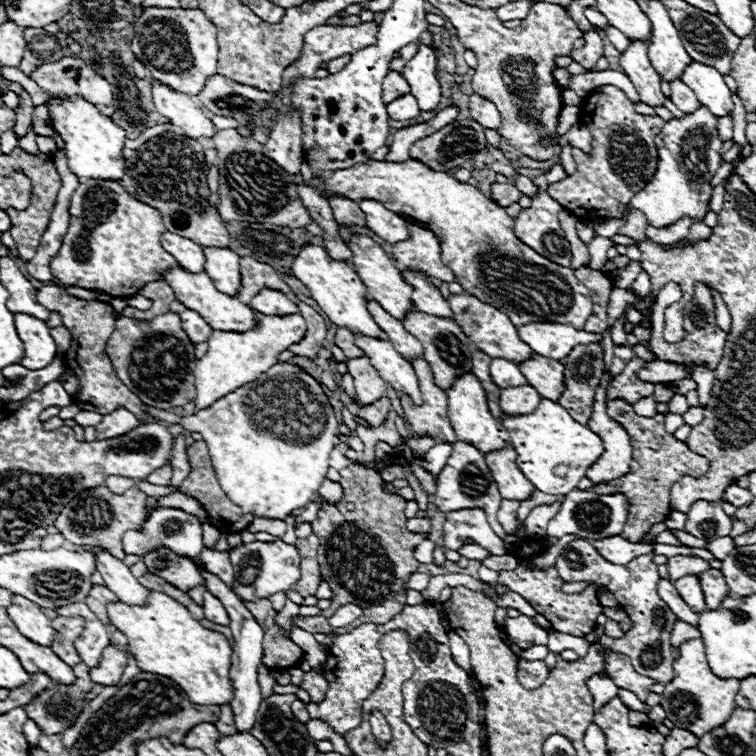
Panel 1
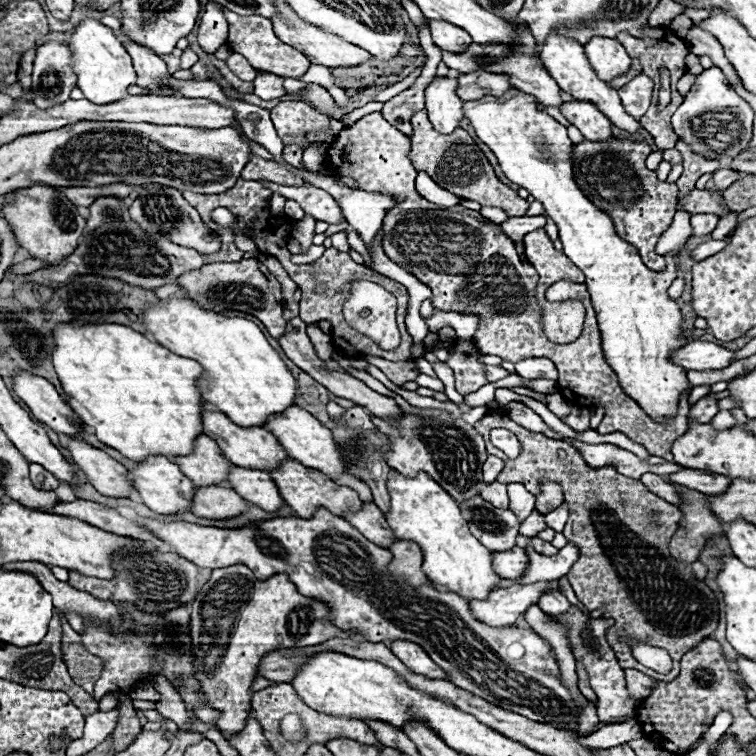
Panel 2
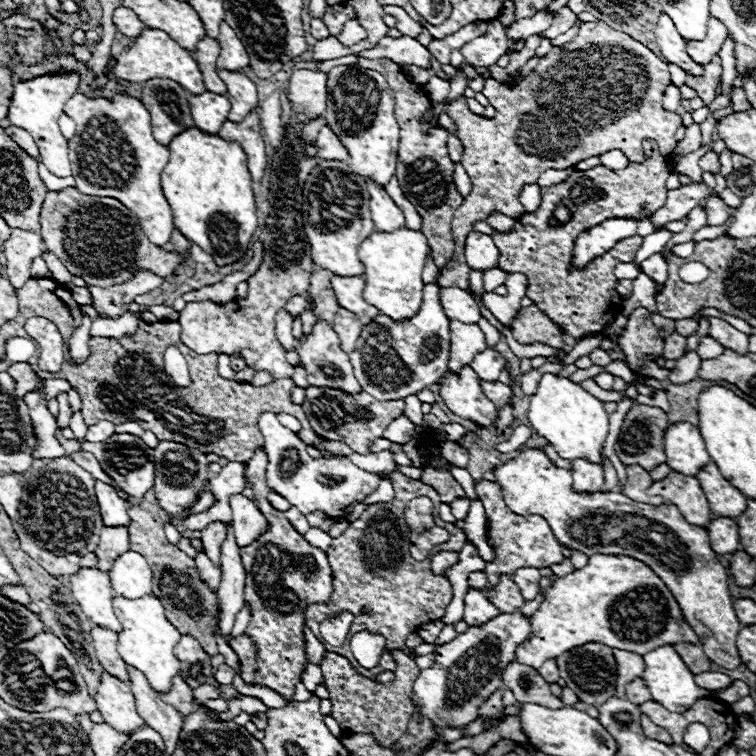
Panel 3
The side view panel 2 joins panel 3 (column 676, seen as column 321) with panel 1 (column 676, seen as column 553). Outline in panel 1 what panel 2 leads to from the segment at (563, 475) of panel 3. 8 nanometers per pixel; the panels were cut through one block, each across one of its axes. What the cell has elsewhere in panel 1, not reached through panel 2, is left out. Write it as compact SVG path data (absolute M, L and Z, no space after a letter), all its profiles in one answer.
M700 638L696 640L686 640L680 644L678 654L674 658L674 680L668 682L664 686L664 694L662 694L662 702L660 706L666 710L668 720L672 720L676 726L690 730L696 736L702 736L704 732L724 724L728 720L728 716L734 710L734 696L740 688L740 680L736 678L716 678L716 674L712 674L708 662L706 662L706 654L704 654L704 644Z

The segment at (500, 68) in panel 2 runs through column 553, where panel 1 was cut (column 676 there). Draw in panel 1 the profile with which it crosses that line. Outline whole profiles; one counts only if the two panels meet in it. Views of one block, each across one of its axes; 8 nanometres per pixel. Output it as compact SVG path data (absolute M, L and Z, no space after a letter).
M672 80L672 82L670 82L670 100L672 100L682 112L686 112L686 114L694 112L694 110L700 106L700 102L698 102L698 98L694 96L694 92L692 92L682 80Z

